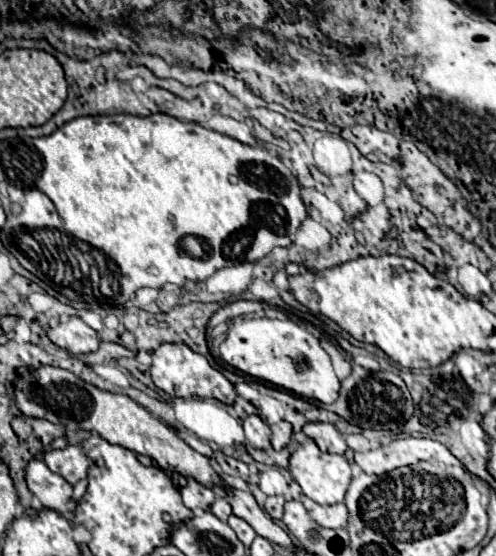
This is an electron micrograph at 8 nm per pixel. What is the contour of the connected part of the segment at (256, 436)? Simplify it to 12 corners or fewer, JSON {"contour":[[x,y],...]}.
{"contour":[[258,415],[244,419],[244,433],[252,447],[268,449],[272,431]]}

